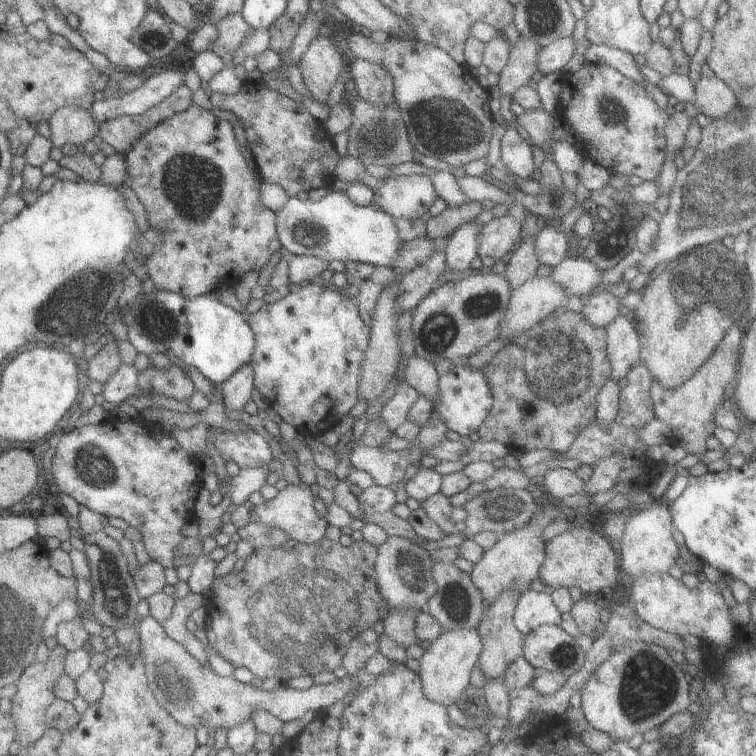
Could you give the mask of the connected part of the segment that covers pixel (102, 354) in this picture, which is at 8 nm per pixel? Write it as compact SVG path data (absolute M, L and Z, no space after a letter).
M115 340L103 342L103 346L94 356L87 359L87 370L85 374L89 382L98 386L102 384L115 372L115 369L122 363L120 361Z

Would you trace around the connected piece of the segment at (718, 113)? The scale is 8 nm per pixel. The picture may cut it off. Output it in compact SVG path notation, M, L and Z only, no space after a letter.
M701 75L694 82L693 94L692 105L696 112L709 116L712 120L725 117L733 107L737 106L734 92L715 76L706 78Z

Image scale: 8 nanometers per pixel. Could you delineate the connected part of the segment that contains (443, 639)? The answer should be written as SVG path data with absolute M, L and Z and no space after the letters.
M475 628L443 630L418 658L417 673L422 684L423 696L444 707L453 705L467 688L471 668L476 665L481 647L482 644Z

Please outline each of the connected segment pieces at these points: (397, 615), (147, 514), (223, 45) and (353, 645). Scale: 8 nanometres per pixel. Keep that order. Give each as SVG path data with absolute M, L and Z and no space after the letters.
M393 609L382 618L383 634L401 647L408 647L416 640L414 620L421 609Z
M109 417L103 422L96 425L81 425L80 427L72 427L68 432L59 436L59 441L55 446L54 454L50 459L51 474L56 484L56 488L59 492L67 494L79 504L84 506L93 512L99 513L104 517L115 516L125 520L128 526L136 528L140 534L140 541L143 543L144 549L149 559L154 560L157 564L160 564L163 568L174 568L174 550L178 544L185 538L180 533L180 528L185 522L191 522L195 515L195 497L196 493L201 487L200 477L201 472L201 458L189 456L178 444L173 437L169 437L167 433L163 432L163 429L155 424L144 423L140 418L136 420L121 421L115 417Z
M239 13L228 14L225 18L217 21L214 43L208 50L213 51L222 60L224 66L231 66L234 50L241 44L247 33L253 30Z
M371 628L363 629L361 634L352 638L345 646L342 663L347 675L352 675L363 668L367 658L377 652L377 636Z

